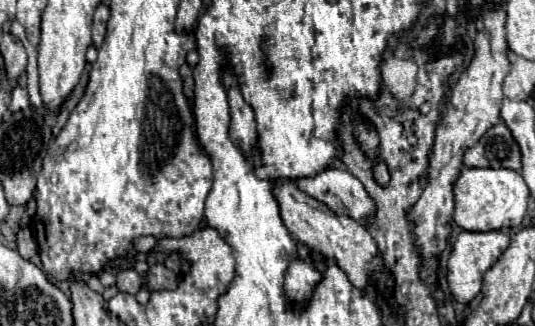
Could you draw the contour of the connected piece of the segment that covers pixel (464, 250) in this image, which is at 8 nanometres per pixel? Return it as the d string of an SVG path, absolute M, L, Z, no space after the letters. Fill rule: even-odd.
M493 230L493 232L461 232L451 246L451 256L447 262L447 284L453 298L461 304L469 304L479 292L483 284L483 274L493 266L493 262L503 254L509 246L509 236Z

